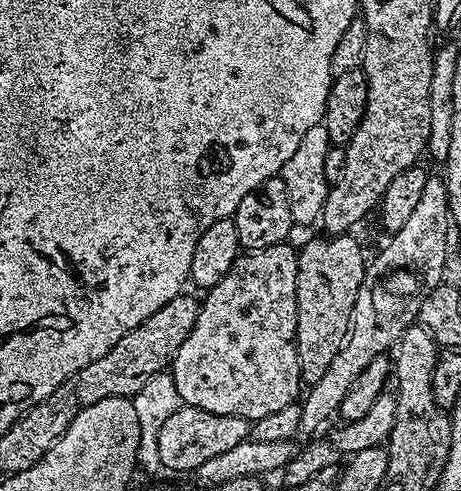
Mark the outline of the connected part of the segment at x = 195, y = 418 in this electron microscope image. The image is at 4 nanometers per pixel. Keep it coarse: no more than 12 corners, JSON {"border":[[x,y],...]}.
{"border":[[182,404],[159,431],[162,470],[192,474],[250,440],[251,422]]}

